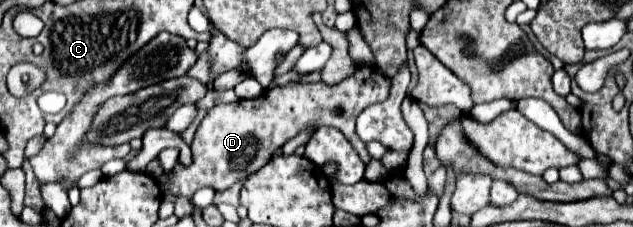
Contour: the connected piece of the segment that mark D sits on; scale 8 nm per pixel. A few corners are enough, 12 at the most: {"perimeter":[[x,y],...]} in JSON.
{"perimeter":[[359,66],[341,84],[287,84],[217,104],[161,190],[191,198],[263,168],[305,126],[343,132],[389,96]]}

